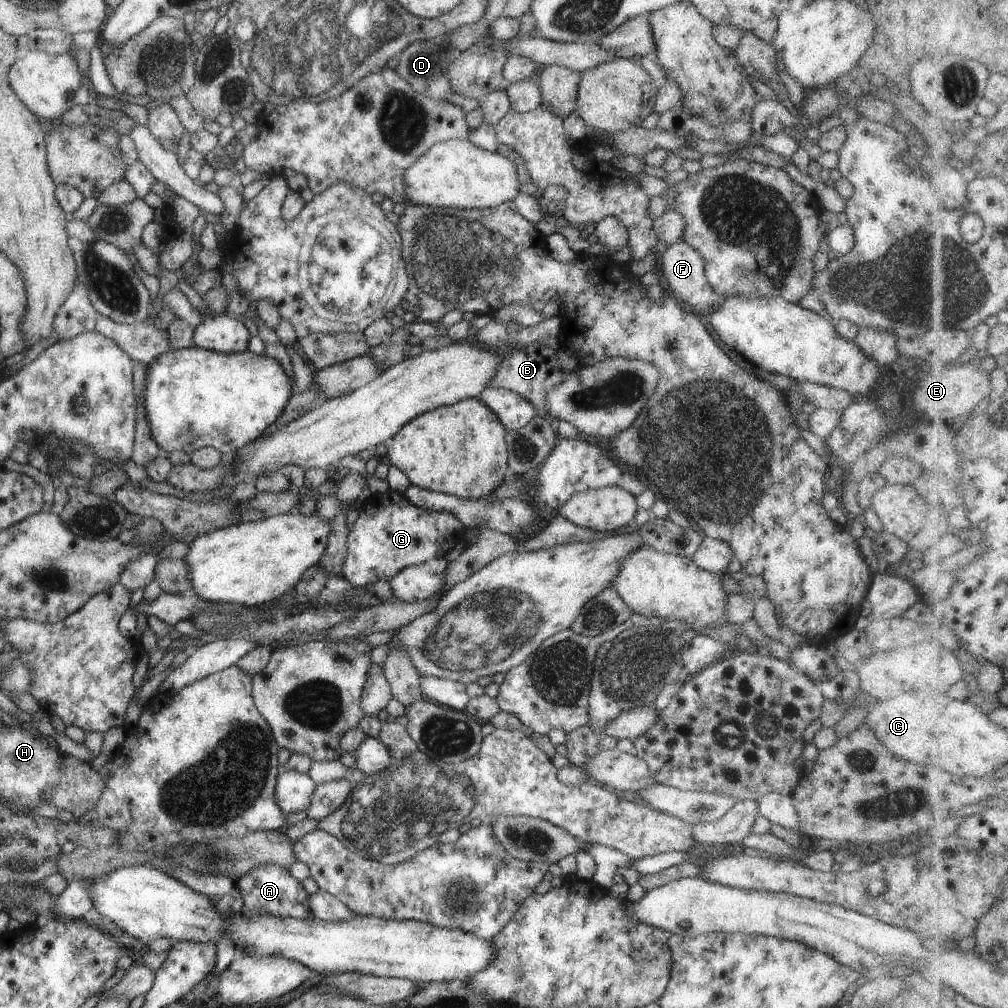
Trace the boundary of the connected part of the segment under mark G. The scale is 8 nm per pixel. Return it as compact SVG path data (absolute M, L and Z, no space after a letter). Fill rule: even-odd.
M385 489L383 494L367 498L358 510L358 516L351 528L346 534L347 550L343 566L341 566L341 575L347 579L349 584L358 587L364 587L366 584L373 584L377 580L389 582L399 570L407 568L414 564L423 564L423 562L445 556L449 548L453 548L459 540L464 539L466 528L459 520L447 511L423 510L411 504L403 494L393 493Z

